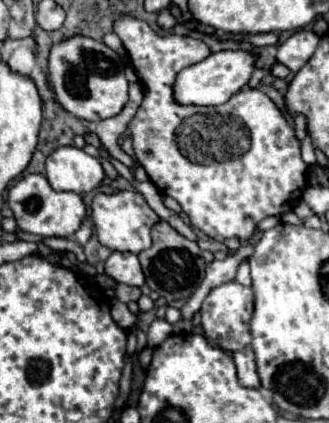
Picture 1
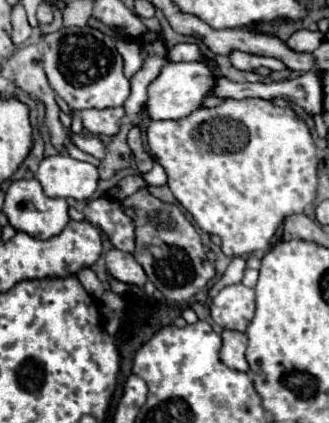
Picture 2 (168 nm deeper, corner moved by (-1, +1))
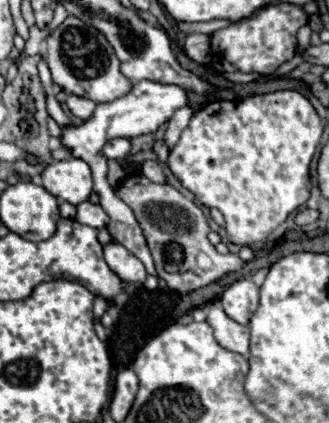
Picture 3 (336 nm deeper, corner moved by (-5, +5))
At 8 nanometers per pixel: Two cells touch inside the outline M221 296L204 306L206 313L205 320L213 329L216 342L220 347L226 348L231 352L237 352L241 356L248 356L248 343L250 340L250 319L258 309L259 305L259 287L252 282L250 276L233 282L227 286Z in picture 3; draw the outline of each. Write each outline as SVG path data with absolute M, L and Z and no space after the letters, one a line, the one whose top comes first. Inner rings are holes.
M242 275L223 291L218 301L224 312L238 324L249 325L250 319L258 309L259 287L252 282L250 276L243 278Z
M218 299L204 306L205 320L213 329L216 342L220 347L241 356L248 356L248 343L250 340L249 325L238 324L224 312Z

